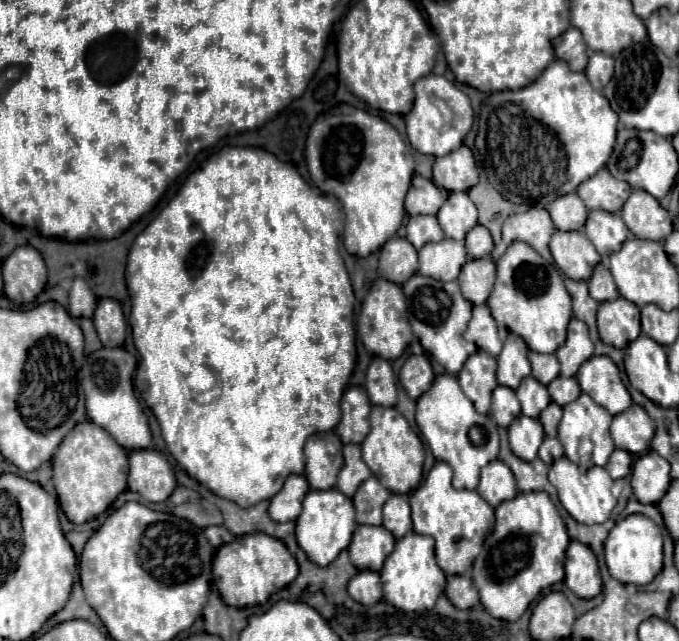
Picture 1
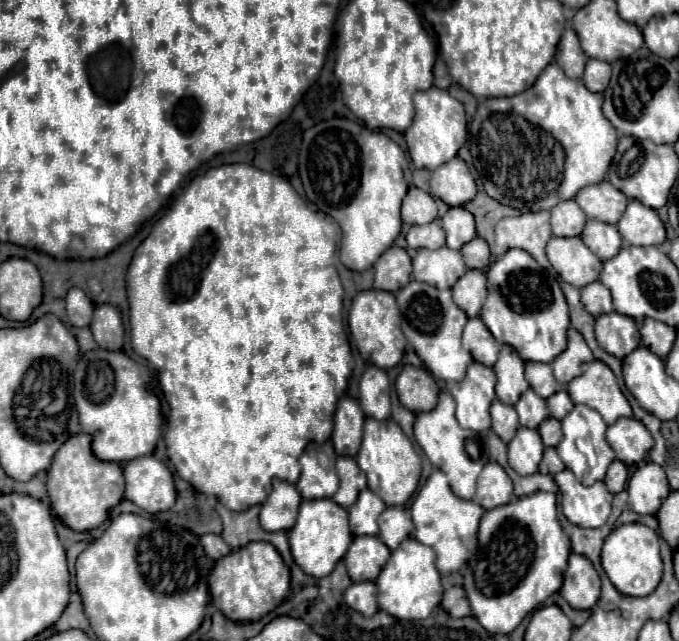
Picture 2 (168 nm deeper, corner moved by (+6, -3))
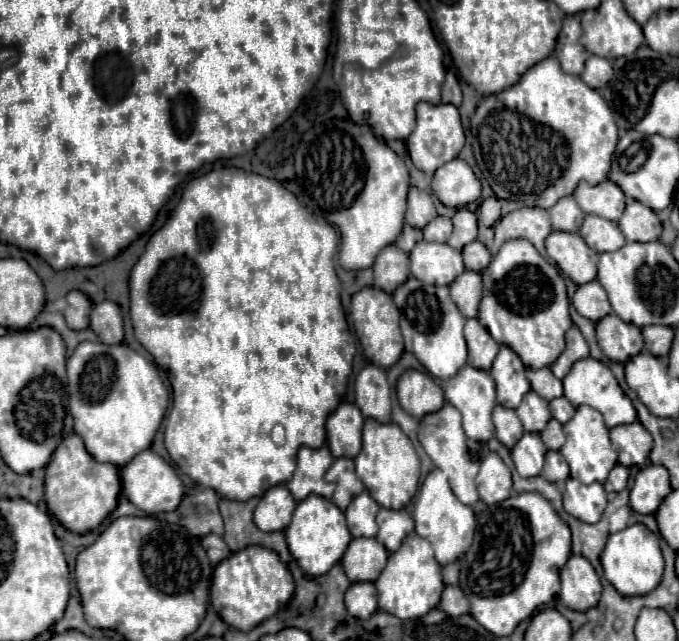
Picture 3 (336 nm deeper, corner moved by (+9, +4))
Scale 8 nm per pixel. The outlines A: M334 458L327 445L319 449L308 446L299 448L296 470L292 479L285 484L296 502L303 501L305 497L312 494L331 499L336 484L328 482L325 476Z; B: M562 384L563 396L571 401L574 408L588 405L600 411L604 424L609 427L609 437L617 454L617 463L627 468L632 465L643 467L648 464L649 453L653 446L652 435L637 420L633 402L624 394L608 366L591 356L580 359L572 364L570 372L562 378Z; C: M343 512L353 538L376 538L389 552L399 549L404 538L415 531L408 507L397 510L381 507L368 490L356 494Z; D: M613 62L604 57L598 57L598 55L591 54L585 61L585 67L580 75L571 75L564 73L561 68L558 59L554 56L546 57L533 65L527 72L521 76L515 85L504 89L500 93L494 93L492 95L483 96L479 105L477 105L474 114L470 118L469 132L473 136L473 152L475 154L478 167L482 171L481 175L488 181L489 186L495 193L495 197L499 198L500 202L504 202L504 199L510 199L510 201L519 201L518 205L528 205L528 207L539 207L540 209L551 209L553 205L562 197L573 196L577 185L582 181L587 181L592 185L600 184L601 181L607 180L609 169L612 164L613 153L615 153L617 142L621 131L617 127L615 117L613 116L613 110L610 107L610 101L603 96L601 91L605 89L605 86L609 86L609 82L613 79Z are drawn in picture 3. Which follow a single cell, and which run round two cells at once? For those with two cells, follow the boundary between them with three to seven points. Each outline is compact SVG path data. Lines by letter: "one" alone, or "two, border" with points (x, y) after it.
A: one
B: two, border (637, 420), (616, 424), (609, 428)
C: two, border (381, 507), (375, 516), (375, 522), (378, 527), (375, 537)
D: two, border (579, 75), (586, 84), (600, 91)

